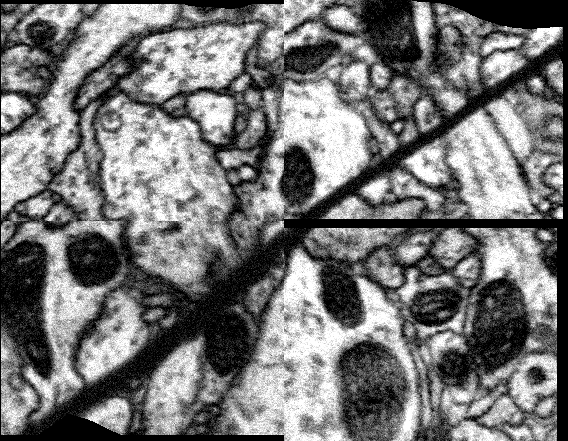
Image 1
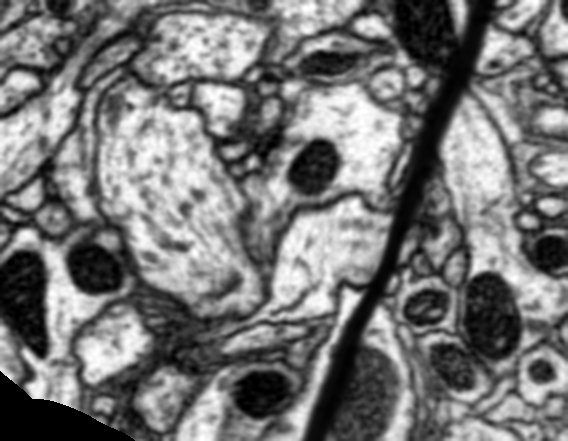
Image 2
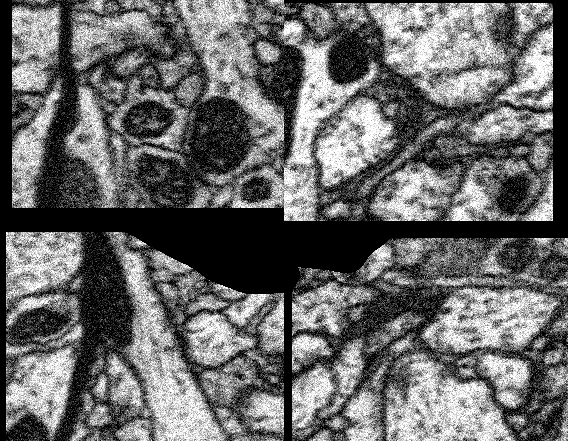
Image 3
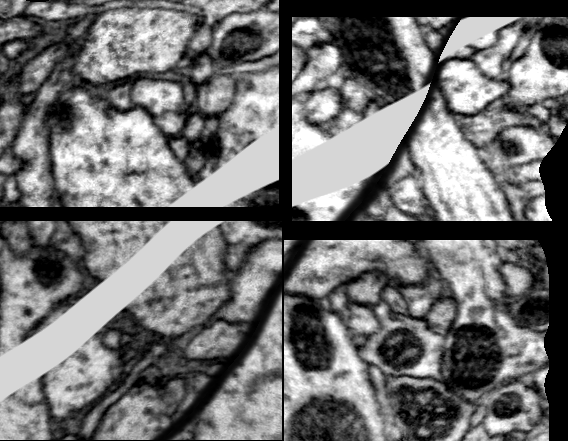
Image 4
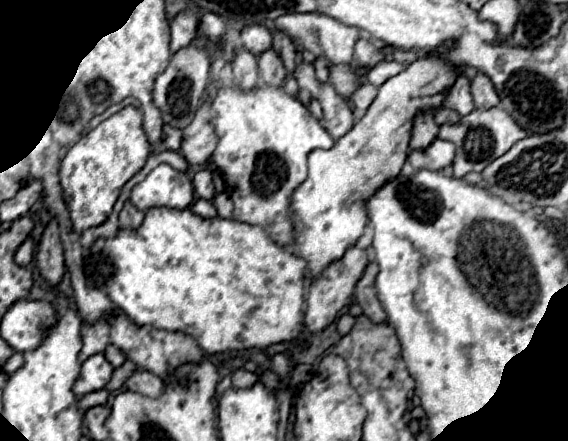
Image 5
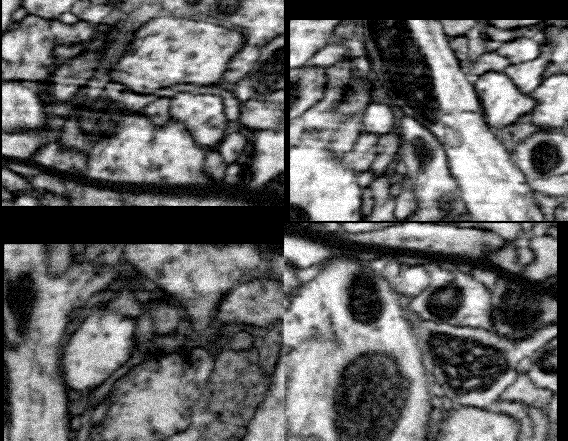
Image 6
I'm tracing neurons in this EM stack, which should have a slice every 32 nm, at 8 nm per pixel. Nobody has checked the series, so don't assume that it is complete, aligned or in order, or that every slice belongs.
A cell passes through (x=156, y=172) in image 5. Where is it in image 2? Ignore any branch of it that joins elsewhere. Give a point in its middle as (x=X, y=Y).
(x=223, y=103)

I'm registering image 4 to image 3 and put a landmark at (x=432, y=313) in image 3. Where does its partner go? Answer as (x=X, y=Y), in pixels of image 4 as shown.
(x=82, y=42)

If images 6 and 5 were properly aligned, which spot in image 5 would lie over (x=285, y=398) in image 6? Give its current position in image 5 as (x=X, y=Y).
(x=440, y=329)

